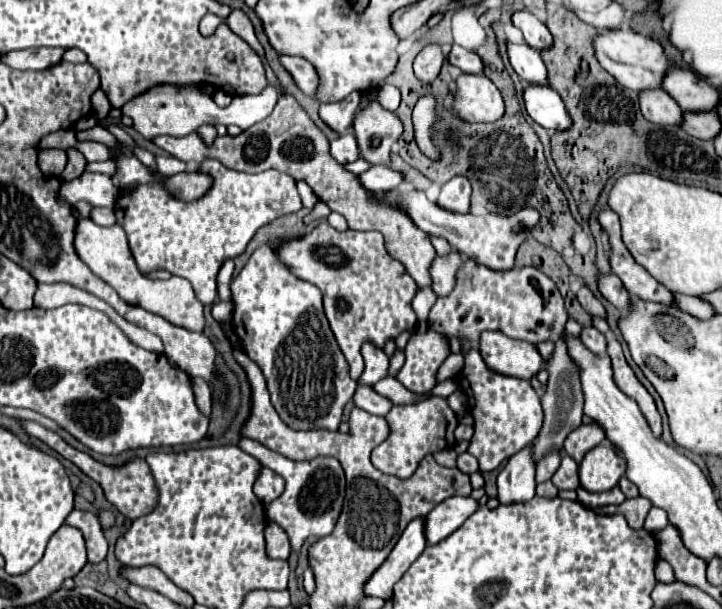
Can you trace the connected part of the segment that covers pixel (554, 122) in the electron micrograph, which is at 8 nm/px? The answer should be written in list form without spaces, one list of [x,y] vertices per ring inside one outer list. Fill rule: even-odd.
[[[528,85],[524,89],[524,101],[528,115],[548,131],[568,131],[572,119],[558,93],[552,87]]]

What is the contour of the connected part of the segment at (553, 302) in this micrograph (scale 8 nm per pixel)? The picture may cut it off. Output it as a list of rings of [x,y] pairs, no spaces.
[[[460,253],[460,257],[462,257],[462,267],[456,271],[456,285],[452,293],[446,297],[438,297],[436,305],[430,311],[428,327],[432,327],[432,331],[450,337],[460,337],[470,343],[478,343],[482,331],[500,331],[506,337],[522,339],[534,345],[562,337],[564,325],[568,321],[568,311],[564,307],[564,299],[556,283],[548,275],[544,275],[536,267],[514,267],[508,271],[494,271],[484,265],[478,265],[472,257],[466,257],[464,253]]]

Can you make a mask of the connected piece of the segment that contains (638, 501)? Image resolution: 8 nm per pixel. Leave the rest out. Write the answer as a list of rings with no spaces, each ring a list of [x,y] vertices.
[[[636,497],[636,499],[626,499],[624,503],[620,505],[606,505],[606,507],[598,507],[594,509],[596,513],[608,513],[608,515],[614,515],[614,513],[620,513],[626,517],[628,525],[632,529],[642,529],[644,527],[644,519],[646,519],[646,513],[650,511],[652,503],[646,501],[644,497]]]

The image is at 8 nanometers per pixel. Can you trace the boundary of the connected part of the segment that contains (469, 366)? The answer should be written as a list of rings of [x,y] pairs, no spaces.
[[[476,347],[464,355],[464,369],[458,373],[458,385],[464,387],[468,397],[468,409],[474,417],[474,435],[470,439],[468,453],[480,463],[480,471],[494,471],[510,455],[528,445],[542,427],[542,407],[530,381],[500,375],[486,367]]]

